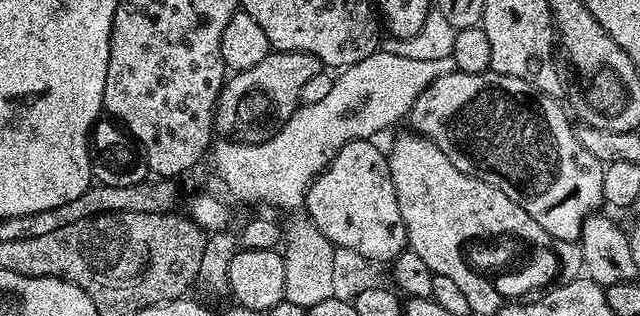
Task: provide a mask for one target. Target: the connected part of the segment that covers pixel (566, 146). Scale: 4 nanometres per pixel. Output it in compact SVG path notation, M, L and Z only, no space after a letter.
M492 71L475 75L456 72L443 75L428 85L409 110L407 121L422 137L435 143L459 171L478 177L491 187L499 187L499 191L523 207L523 211L527 211L527 215L531 215L554 242L580 242L585 220L594 216L600 210L597 208L603 205L605 165L579 143L566 106L562 102L561 106L557 100L554 94L539 91L531 87L531 83L511 75Z

